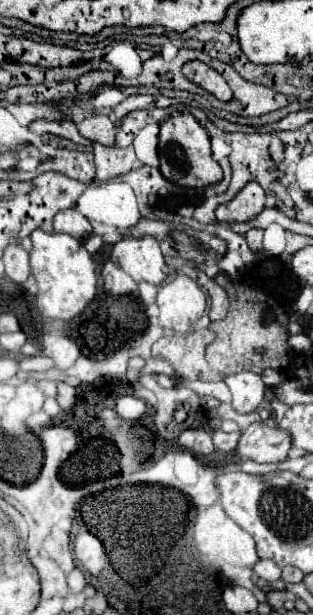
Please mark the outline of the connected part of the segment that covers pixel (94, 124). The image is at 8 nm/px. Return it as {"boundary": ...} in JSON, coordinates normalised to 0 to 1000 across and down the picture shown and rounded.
{"boundary":[[[278,187],[246,207],[252,216],[297,233],[323,233],[342,239],[367,236],[367,207],[342,187]]]}

